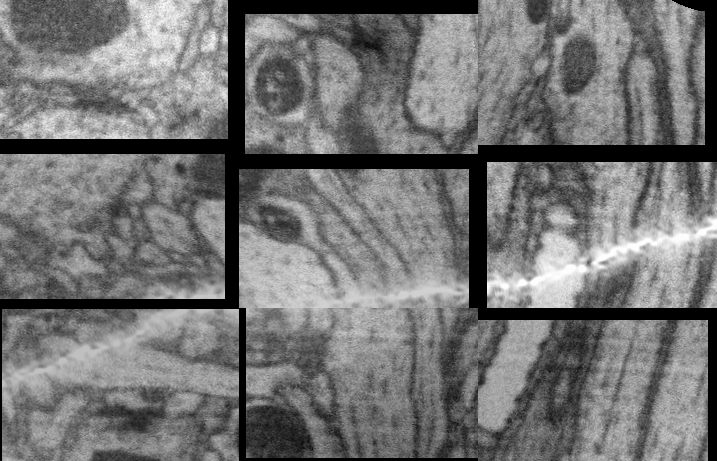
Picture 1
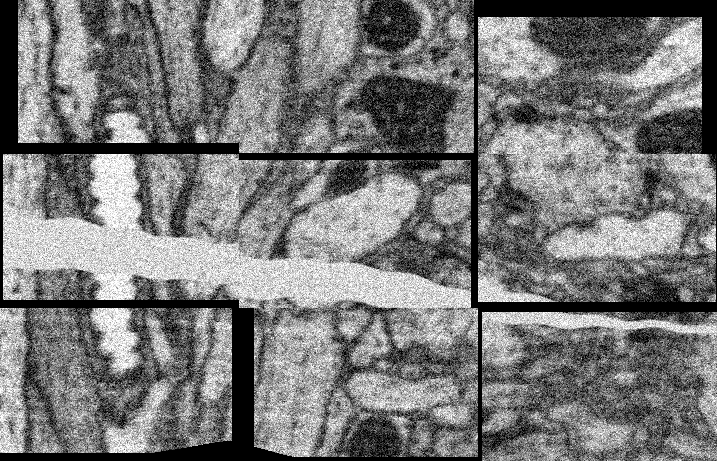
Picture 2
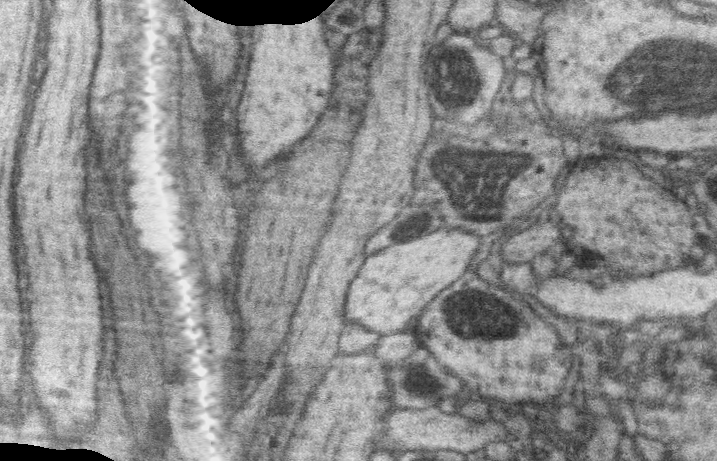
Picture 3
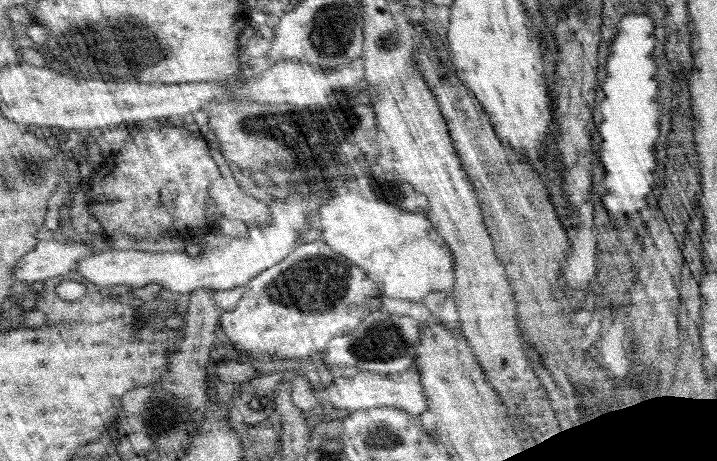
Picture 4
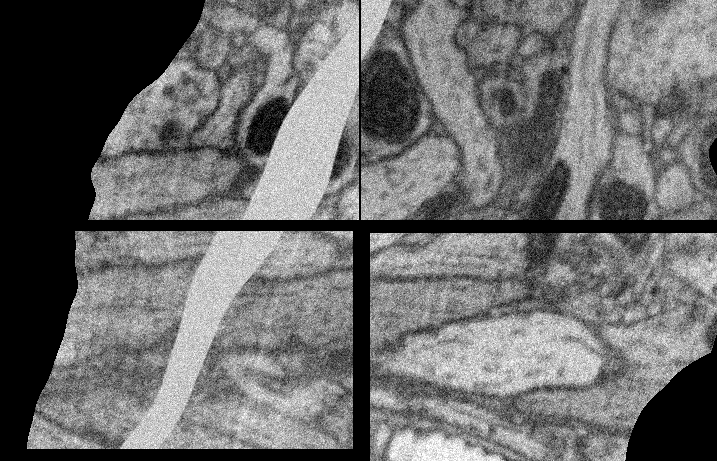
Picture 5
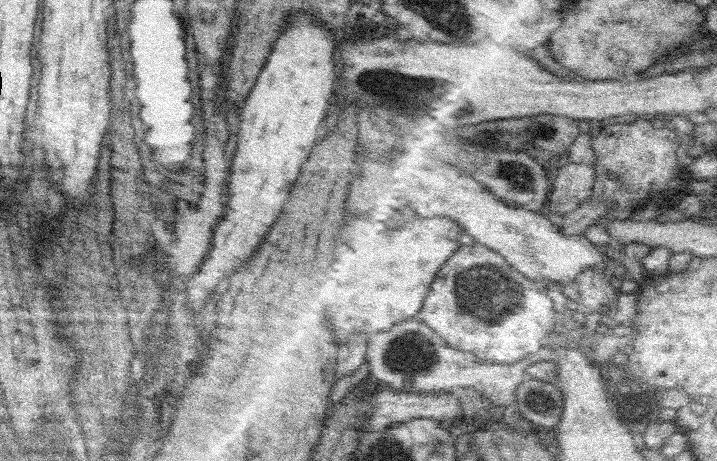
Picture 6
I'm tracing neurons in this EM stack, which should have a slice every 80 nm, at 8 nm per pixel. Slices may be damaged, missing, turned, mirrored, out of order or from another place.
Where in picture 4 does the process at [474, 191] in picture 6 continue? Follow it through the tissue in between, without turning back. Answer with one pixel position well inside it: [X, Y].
[226, 263]

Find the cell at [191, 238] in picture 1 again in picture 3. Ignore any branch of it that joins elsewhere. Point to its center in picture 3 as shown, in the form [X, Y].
[521, 248]

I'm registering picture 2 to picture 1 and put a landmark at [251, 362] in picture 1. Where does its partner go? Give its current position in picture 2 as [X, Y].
[408, 371]

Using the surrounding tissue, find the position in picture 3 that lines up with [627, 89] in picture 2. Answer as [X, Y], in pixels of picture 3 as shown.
[694, 142]

